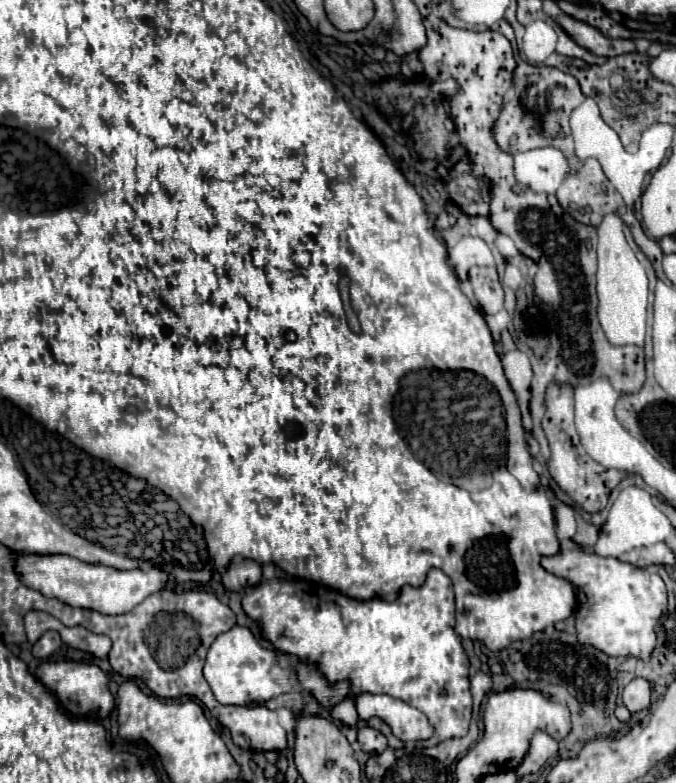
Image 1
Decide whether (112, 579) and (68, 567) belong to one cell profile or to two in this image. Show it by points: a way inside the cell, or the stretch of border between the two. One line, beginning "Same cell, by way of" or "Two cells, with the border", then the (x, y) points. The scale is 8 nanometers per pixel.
Same cell, by way of (93, 571)

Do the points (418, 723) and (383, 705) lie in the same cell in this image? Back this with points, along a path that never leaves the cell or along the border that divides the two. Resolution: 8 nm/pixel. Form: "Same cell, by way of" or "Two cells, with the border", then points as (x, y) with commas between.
Same cell, by way of (403, 714)

